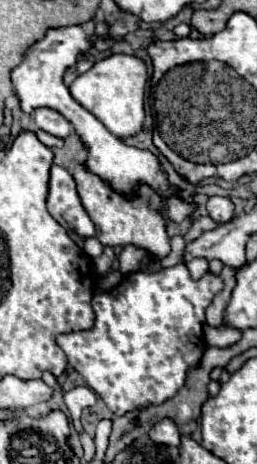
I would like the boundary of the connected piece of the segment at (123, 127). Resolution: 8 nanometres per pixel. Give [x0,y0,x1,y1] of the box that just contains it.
[72,55,146,139]

